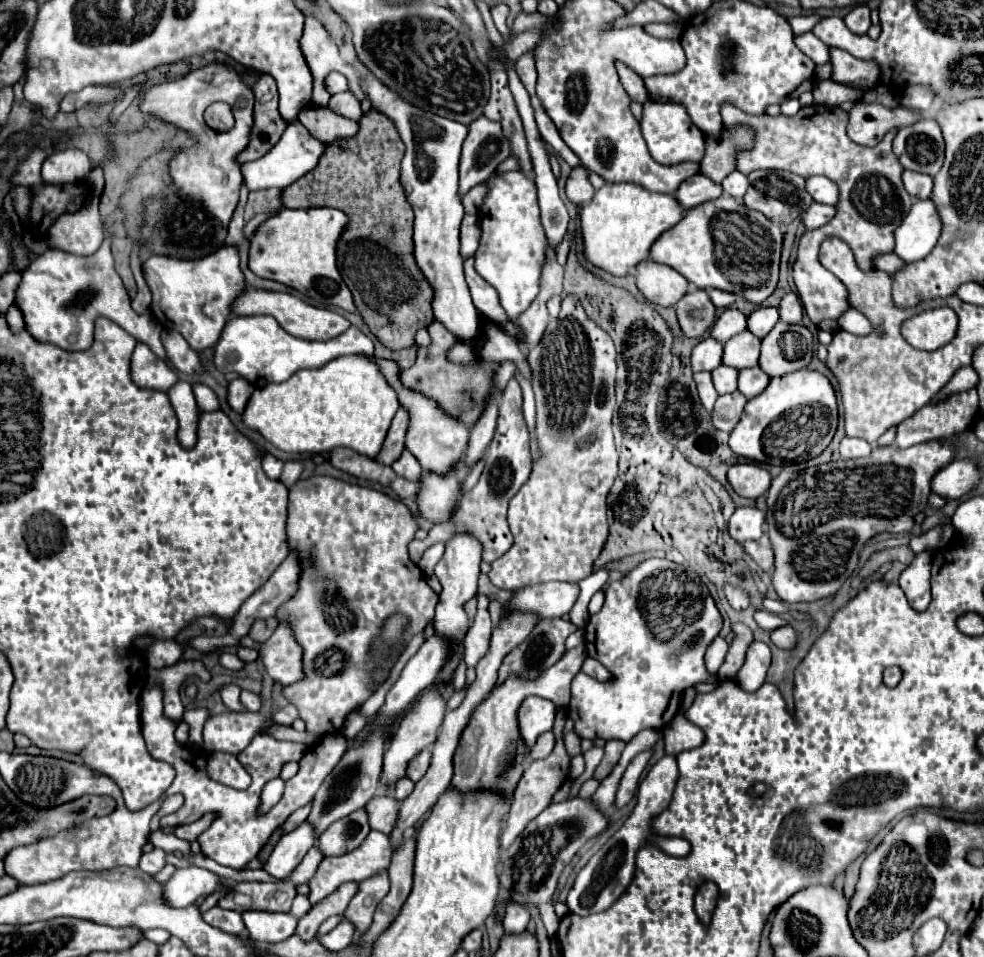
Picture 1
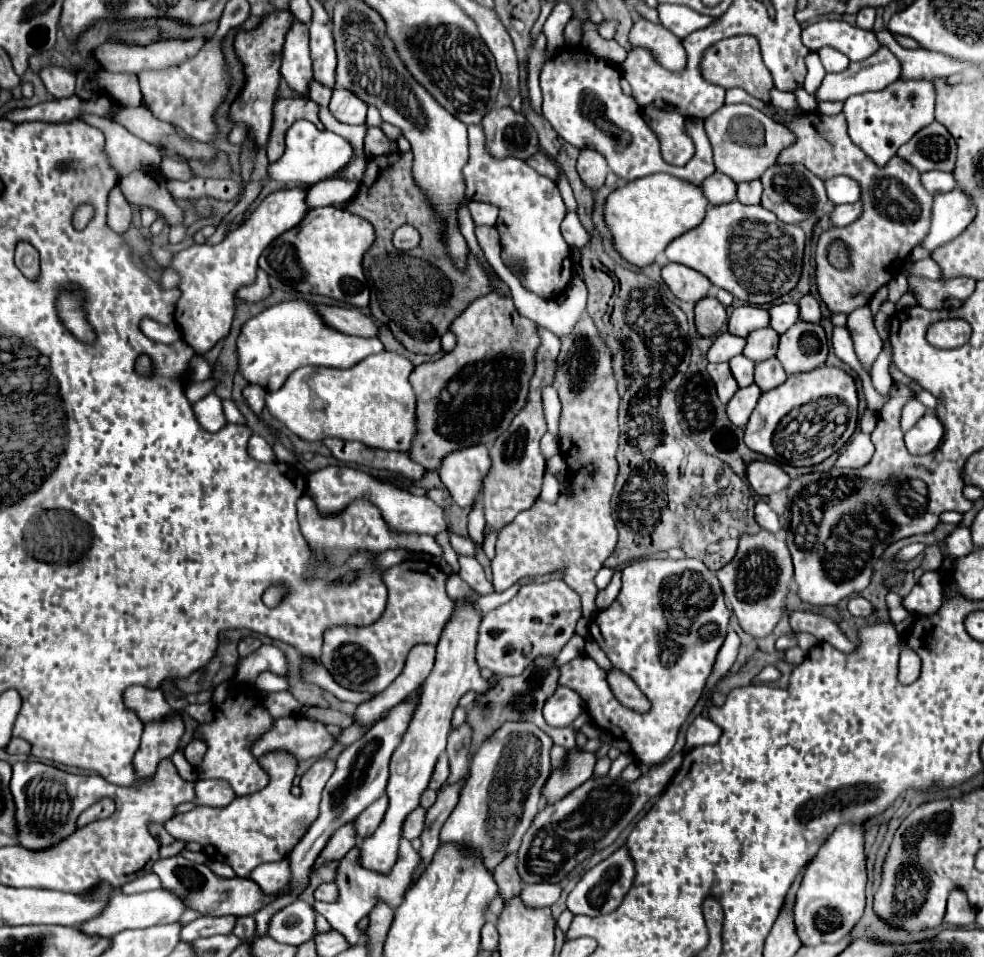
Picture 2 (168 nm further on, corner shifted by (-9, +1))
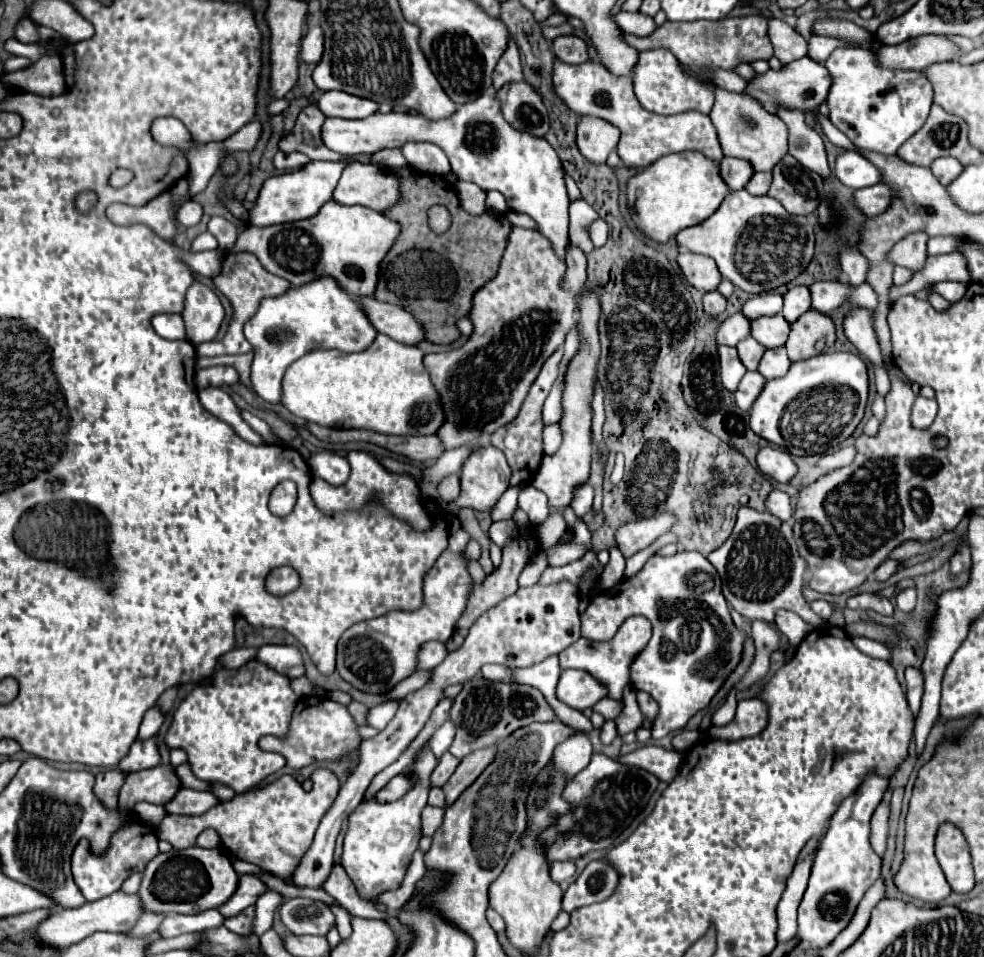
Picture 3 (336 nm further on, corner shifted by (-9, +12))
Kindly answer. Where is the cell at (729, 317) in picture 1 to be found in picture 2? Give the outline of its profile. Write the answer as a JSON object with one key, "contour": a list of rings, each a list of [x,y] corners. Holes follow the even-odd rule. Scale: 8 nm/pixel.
{"contour":[[[741,305],[741,307],[733,309],[727,329],[733,335],[747,337],[751,331],[767,327],[767,325],[769,325],[769,311],[767,309],[755,307],[755,305]]]}

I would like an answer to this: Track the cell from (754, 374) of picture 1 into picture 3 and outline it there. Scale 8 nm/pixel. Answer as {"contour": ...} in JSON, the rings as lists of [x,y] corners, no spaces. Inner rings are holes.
{"contour":[[[781,346],[781,348],[771,348],[771,350],[767,350],[767,352],[763,354],[757,370],[763,374],[765,380],[771,380],[771,378],[781,378],[781,376],[785,376],[787,370],[789,370],[789,366],[791,366],[791,362],[789,362],[789,358],[787,358],[785,348]]]}

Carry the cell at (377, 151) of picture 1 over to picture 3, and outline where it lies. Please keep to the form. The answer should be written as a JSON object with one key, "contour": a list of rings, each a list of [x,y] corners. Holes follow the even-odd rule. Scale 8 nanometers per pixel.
{"contour":[[[405,166],[399,170],[399,174],[395,174],[395,178],[401,186],[399,202],[395,202],[383,214],[399,222],[401,234],[381,262],[375,298],[405,308],[407,292],[407,310],[421,322],[425,340],[433,344],[449,344],[459,338],[455,320],[467,316],[477,288],[485,286],[485,282],[497,274],[511,224],[505,214],[495,212],[467,218],[455,188],[447,180],[441,182],[441,178],[435,174],[423,174],[419,170],[415,172],[413,166]],[[433,204],[445,204],[453,216],[451,228],[441,236],[433,234],[427,226],[427,208]]]}

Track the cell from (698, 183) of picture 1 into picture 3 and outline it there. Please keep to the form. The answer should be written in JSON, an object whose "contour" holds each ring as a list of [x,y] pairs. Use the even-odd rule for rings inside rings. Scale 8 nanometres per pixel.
{"contour":[[[723,158],[719,162],[719,170],[721,170],[721,178],[725,178],[725,184],[731,190],[741,190],[753,176],[751,164],[741,158]]]}

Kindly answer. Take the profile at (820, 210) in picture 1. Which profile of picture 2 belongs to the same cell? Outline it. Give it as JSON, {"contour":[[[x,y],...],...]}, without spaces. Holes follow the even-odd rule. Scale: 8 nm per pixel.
{"contour":[[[857,201],[857,203],[851,203],[851,205],[837,205],[833,215],[831,215],[831,225],[835,227],[845,227],[853,221],[857,221],[863,213],[863,203]]]}

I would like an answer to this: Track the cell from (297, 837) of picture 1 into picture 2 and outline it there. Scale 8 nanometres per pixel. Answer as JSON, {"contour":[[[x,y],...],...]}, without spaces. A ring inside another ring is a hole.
{"contour":[[[285,857],[279,863],[263,863],[257,869],[253,869],[253,873],[249,877],[259,885],[259,889],[265,895],[275,895],[289,881],[289,861]]]}

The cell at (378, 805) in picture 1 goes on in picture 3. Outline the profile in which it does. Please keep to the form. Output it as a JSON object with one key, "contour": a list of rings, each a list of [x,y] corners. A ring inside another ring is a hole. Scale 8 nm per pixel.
{"contour":[[[425,806],[423,814],[421,814],[421,830],[425,836],[433,836],[433,832],[441,826],[443,822],[443,808],[433,808],[433,806]]]}

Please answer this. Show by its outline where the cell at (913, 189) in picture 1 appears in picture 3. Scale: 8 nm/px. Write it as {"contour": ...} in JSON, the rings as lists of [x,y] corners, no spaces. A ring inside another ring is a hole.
{"contour":[[[937,158],[931,164],[931,172],[943,186],[947,186],[949,182],[953,182],[963,172],[963,166],[955,158]]]}

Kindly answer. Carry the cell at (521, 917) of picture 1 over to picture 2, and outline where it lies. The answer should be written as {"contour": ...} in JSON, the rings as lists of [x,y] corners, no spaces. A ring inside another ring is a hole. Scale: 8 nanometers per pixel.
{"contour":[[[527,885],[521,891],[521,899],[525,901],[525,905],[529,907],[547,907],[553,905],[561,895],[561,885]]]}

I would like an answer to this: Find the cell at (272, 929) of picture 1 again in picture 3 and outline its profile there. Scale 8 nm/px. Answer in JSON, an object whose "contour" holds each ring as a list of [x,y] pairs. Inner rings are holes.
{"contour":[[[289,898],[281,910],[279,910],[281,922],[293,932],[293,934],[317,934],[325,936],[329,928],[335,924],[335,918],[331,910],[311,898]]]}

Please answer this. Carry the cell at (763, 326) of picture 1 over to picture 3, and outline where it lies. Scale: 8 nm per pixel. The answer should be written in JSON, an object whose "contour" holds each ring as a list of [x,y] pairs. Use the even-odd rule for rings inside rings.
{"contour":[[[793,286],[783,296],[783,318],[787,322],[795,322],[801,314],[805,314],[811,308],[811,294],[807,286]]]}

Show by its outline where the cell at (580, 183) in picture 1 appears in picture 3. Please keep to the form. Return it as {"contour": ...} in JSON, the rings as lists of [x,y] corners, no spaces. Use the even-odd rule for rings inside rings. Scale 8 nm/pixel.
{"contour":[[[583,116],[577,126],[579,152],[593,164],[605,164],[619,142],[619,130],[601,118]]]}

